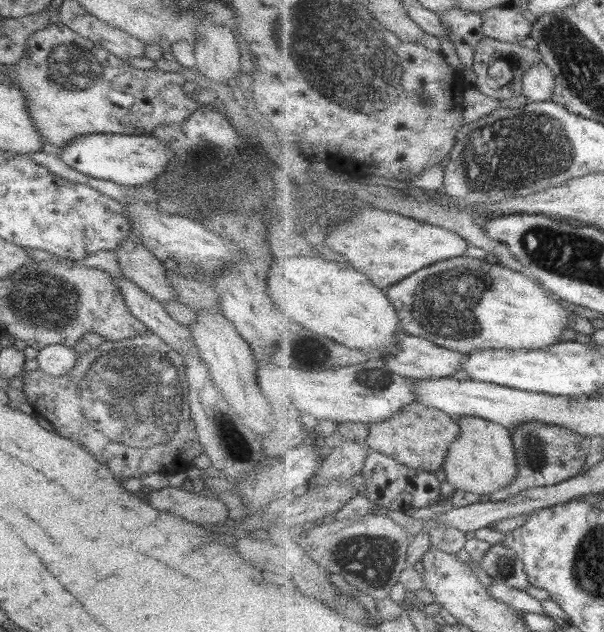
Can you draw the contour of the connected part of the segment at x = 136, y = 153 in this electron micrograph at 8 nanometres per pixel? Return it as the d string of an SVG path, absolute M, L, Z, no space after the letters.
M87 134L71 139L68 144L60 147L56 155L67 167L75 169L83 175L105 179L120 186L139 186L162 177L170 151L158 139L150 134Z

